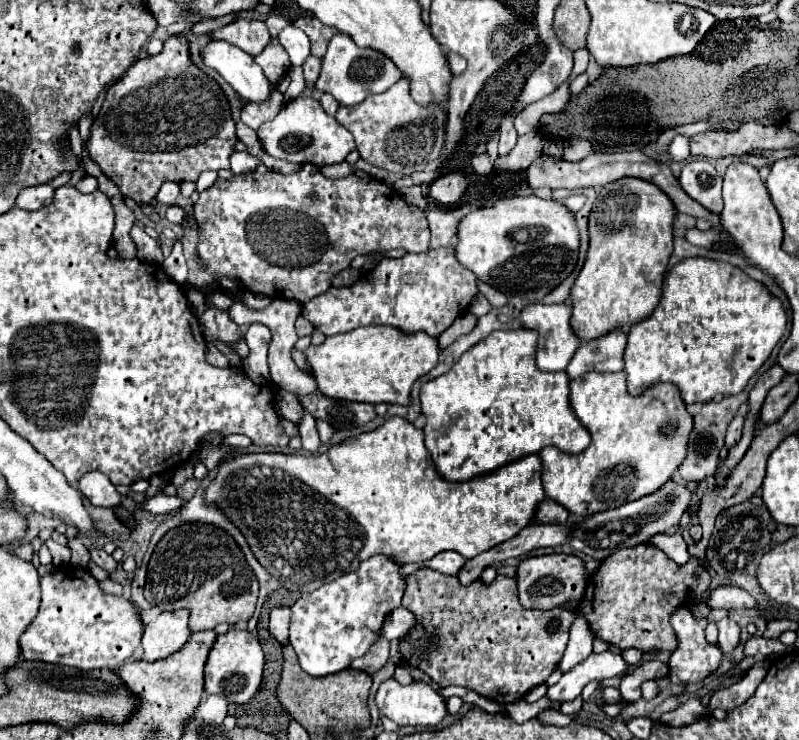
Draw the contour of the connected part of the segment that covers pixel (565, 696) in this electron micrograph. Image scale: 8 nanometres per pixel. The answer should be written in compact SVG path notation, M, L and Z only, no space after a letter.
M610 650L596 654L592 652L584 662L576 664L570 672L564 672L558 684L548 688L548 698L556 702L574 700L582 694L582 688L592 680L604 680L614 676L624 676L628 664L622 660L620 654L612 654Z

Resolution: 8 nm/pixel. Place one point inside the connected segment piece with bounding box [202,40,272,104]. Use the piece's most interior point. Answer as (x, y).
(240, 71)

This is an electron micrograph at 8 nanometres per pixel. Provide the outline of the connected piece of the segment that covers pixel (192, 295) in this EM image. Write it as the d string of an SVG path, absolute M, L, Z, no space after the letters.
M192 288L192 290L187 292L187 300L189 307L192 308L192 312L196 316L202 316L202 312L206 310L206 306L204 306L204 292L198 290L198 294L196 294L196 290Z

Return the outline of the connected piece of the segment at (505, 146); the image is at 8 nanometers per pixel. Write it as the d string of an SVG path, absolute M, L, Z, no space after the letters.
M508 114L504 116L504 122L500 126L500 156L508 156L514 148L518 140L518 134L514 130L514 118L510 118Z

